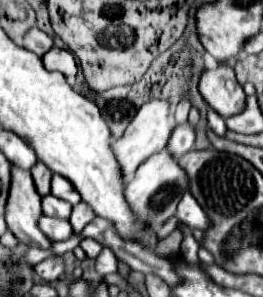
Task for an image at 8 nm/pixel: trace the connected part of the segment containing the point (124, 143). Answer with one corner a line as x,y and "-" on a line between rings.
159,98
151,100
139,108
139,112
131,120
123,136
111,144
123,178
131,178
139,168
139,164
143,164
149,156
153,156
155,152
161,152
167,146
167,140
171,136
171,114
173,114
173,108
169,106
167,100
159,100

